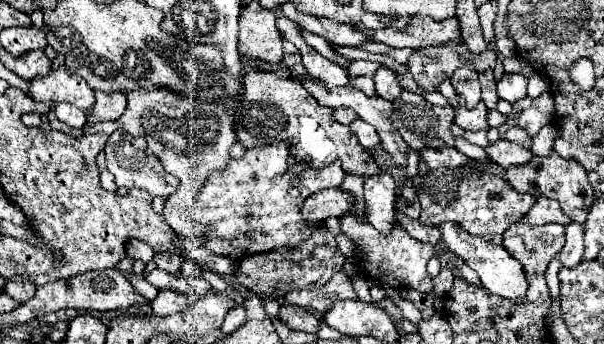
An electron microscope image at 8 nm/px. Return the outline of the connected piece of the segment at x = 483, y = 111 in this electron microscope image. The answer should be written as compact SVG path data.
M459 97L459 109L455 113L455 123L461 127L461 129L471 129L471 131L489 131L489 125L487 125L487 107L483 103L479 103L475 109L467 109L463 105L463 97Z

